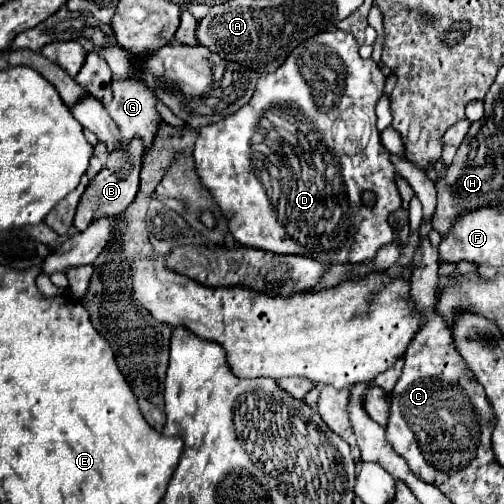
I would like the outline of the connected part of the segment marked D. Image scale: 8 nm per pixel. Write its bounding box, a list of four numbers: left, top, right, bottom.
[194,31,400,263]

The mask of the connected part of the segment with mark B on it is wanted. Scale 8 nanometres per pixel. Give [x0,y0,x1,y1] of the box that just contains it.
[74,135,146,231]

